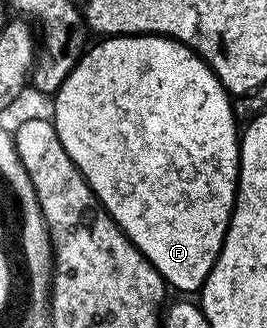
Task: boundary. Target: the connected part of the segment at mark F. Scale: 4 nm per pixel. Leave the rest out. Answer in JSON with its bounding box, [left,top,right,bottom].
[52,35,240,293]

